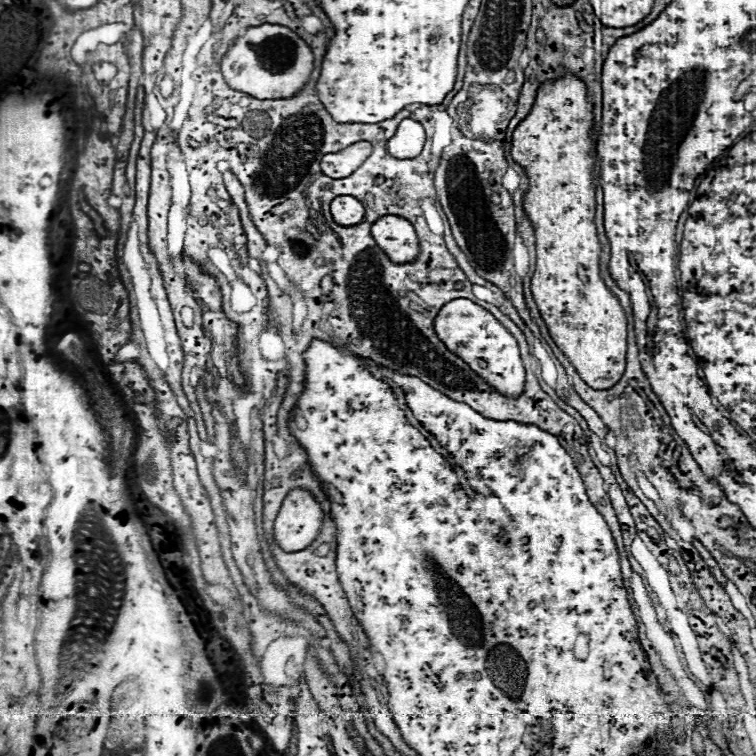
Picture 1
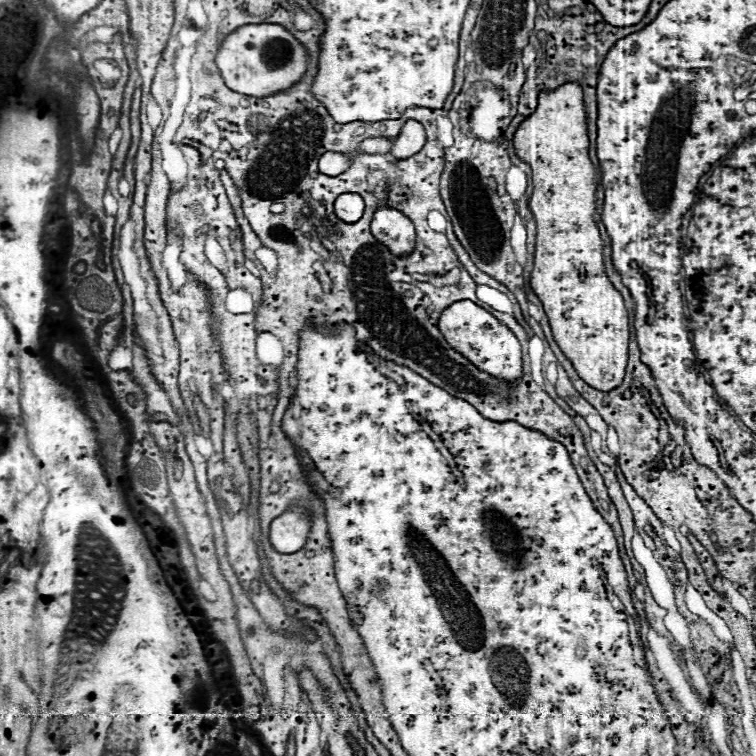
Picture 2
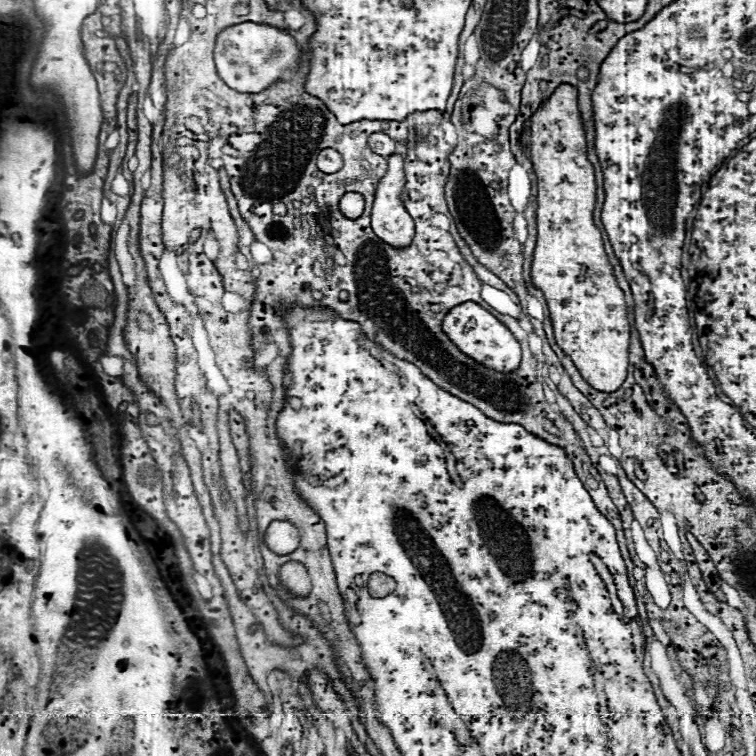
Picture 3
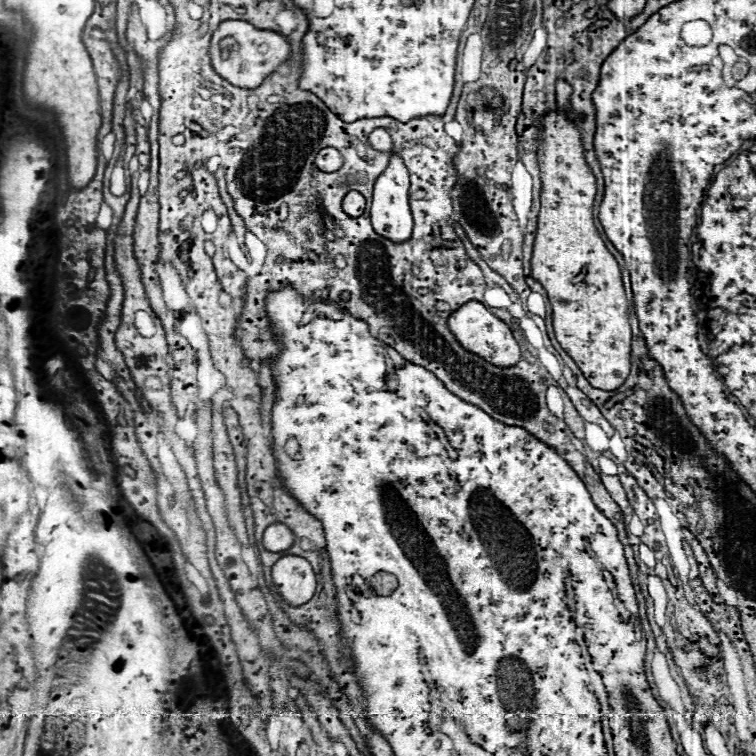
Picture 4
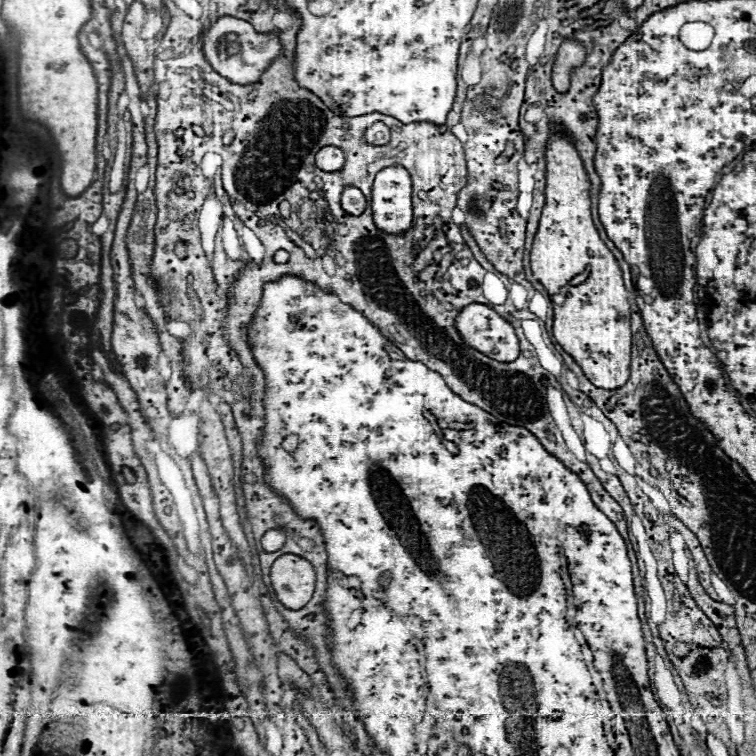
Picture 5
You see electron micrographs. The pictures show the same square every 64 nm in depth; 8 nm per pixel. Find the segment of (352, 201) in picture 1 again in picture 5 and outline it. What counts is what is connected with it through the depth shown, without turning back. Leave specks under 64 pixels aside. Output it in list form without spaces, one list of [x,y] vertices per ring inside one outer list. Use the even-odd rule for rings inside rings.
[[[346,186],[344,192],[342,192],[342,198],[340,198],[340,204],[346,212],[350,212],[354,216],[360,216],[366,208],[366,198],[356,186]]]

